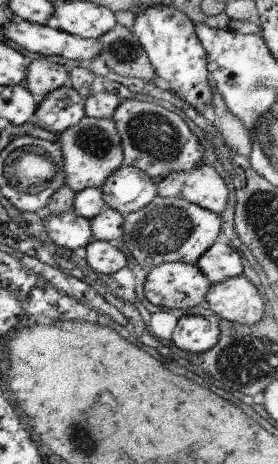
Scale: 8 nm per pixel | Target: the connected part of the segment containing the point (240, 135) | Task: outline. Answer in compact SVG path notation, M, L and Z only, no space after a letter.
M210 74L208 75L208 85L212 90L212 102L214 112L216 112L213 124L227 139L227 145L243 157L249 157L252 152L252 144L250 144L250 136L247 128L226 108L224 98L216 88L216 82Z

